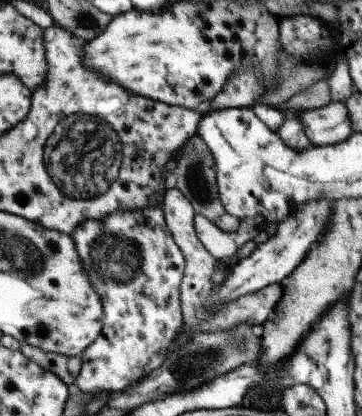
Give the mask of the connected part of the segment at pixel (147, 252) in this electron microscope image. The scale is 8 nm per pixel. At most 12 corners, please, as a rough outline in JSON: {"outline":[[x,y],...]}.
{"outline":[[162,202],[70,233],[100,298],[73,387],[119,392],[182,327]]}

